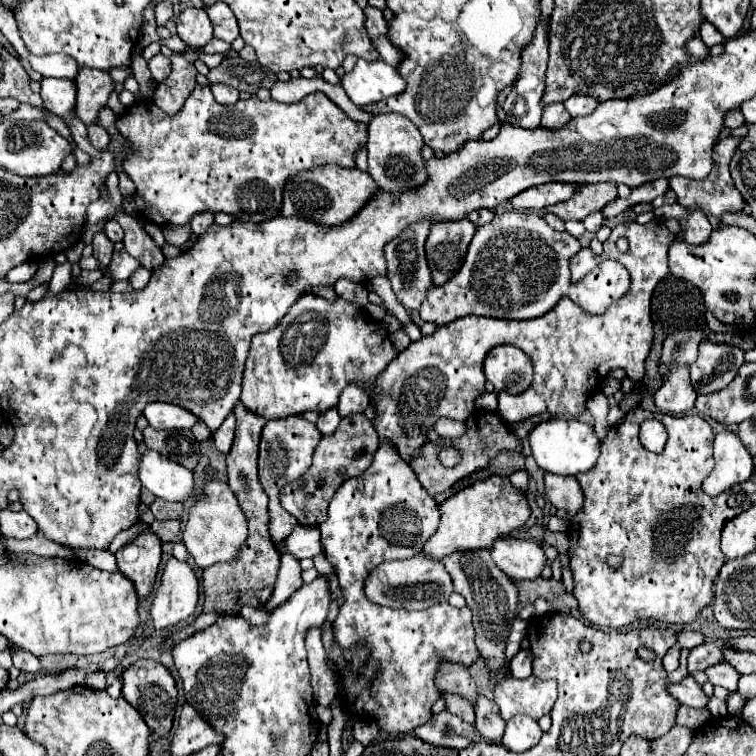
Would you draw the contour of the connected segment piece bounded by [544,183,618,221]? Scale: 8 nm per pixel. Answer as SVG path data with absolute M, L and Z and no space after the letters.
M588 183L588 185L580 185L580 189L576 191L576 197L570 197L568 201L550 205L544 209L544 213L554 213L564 221L570 221L570 219L582 221L590 213L602 211L604 205L608 205L616 197L618 197L616 185L612 185L612 183Z

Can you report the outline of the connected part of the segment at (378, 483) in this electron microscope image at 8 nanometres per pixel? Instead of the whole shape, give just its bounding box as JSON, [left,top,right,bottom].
[320,441,478,735]

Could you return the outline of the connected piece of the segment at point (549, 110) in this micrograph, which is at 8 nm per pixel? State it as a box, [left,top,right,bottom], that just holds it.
[542,103,570,129]

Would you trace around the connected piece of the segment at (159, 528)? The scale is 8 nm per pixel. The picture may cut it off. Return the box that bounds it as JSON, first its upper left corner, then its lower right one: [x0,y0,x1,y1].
[150,519,180,541]

